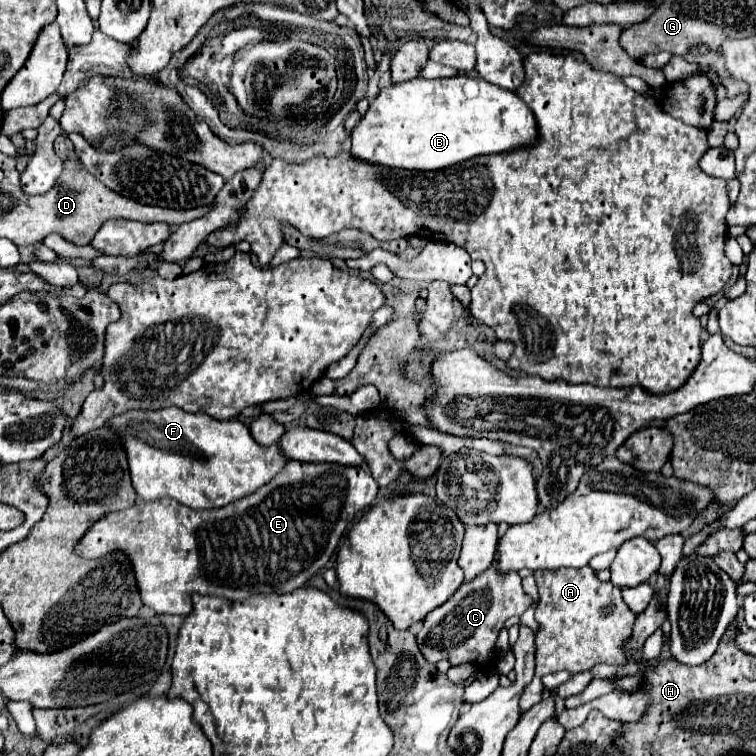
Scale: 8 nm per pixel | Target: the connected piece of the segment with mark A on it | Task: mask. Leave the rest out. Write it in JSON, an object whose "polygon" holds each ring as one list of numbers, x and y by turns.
{"polygon":[[590,566,584,568,559,568,558,570,538,570,534,572,538,586,538,606,536,606,536,622,540,626,536,634,536,672,542,676,548,672,560,670,578,670,578,664,626,664,630,658,624,656,622,642,630,638,632,624,636,614,624,604,620,588,612,582,600,582,596,572]]}

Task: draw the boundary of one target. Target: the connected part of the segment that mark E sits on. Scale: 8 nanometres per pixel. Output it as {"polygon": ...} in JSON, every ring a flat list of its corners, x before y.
{"polygon":[[288,460,284,470,268,484,224,508,196,512,172,498,160,498,154,502,138,500,126,510,110,512,84,534,76,544,76,552,84,558,100,558,112,550,126,552,136,572,142,602,158,614,188,616,192,612,192,594,244,600,252,594,288,594,302,588,326,566,356,510,368,506,376,492,378,484,364,468]]}

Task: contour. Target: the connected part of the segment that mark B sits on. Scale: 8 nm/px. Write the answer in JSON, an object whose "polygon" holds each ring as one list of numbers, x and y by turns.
{"polygon":[[422,76,402,82,398,86,388,86,380,90,376,100,370,104,368,112,362,116,358,126,350,134,352,154,358,160,376,162,390,168,402,170,442,170,474,156,504,154,518,148,532,146,538,140,536,118,524,100,516,92,508,92,496,84,488,84,482,78,454,76,454,78,434,78,426,80]]}

